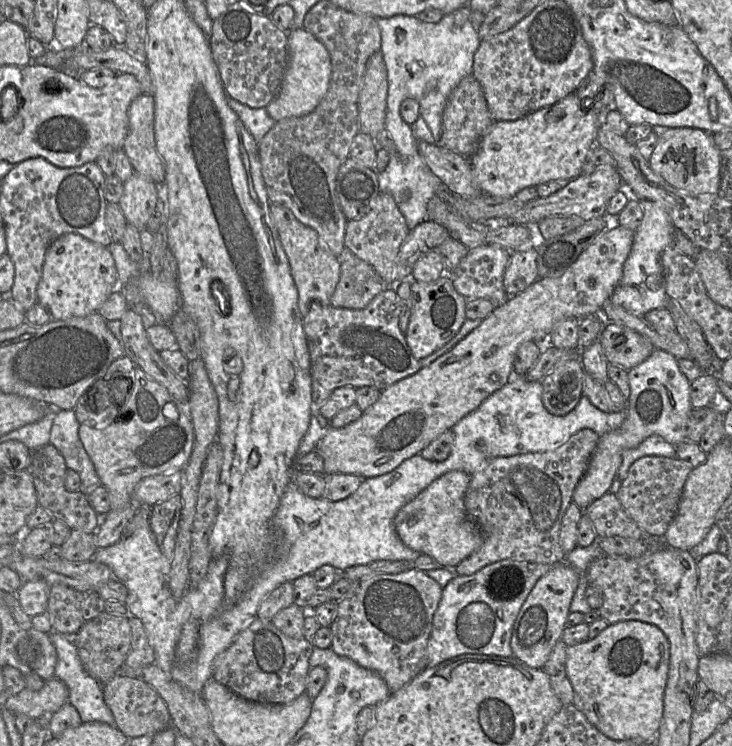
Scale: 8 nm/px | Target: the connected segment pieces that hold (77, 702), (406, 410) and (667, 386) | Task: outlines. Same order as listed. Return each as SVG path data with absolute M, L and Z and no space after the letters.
M53 629L47 634L57 653L55 677L67 686L68 703L75 707L83 723L101 722L114 725L114 717L104 701L102 685L86 672L73 642Z
M611 224L561 276L538 278L526 290L510 297L449 351L413 375L381 391L379 399L363 411L358 420L342 428L328 426L313 450L323 458L325 475L353 474L366 479L391 472L404 460L419 454L439 435L451 430L458 421L502 388L514 370L516 351L523 342L547 342L554 326L565 319L602 315L603 306L610 300L622 278L623 266L632 248L634 234L634 231L624 226Z
M654 349L647 359L628 371L628 383L630 396L625 420L619 428L600 436L589 467L573 492L572 502L582 510L609 492L625 450L636 448L653 435L661 436L675 446L686 440L688 415L693 409L690 382L680 371L677 359L672 354Z

